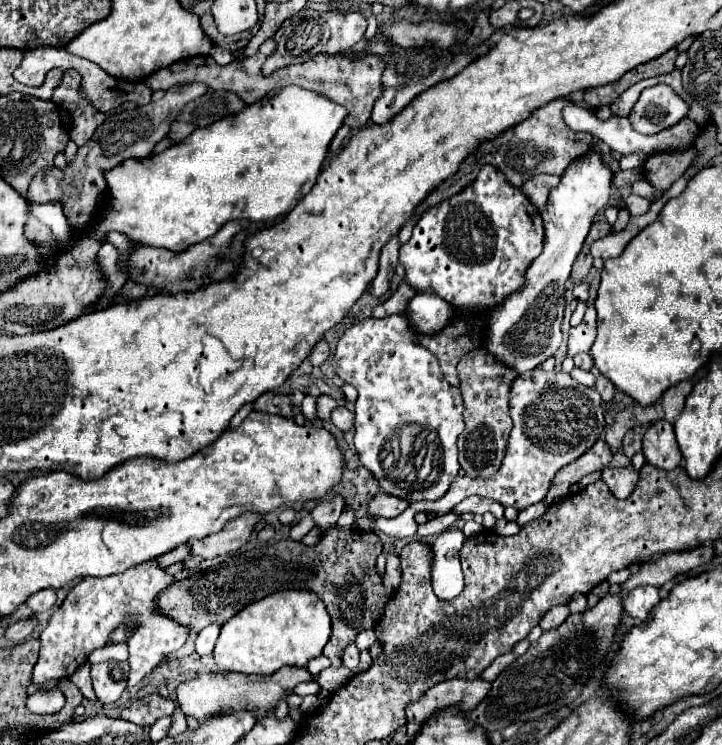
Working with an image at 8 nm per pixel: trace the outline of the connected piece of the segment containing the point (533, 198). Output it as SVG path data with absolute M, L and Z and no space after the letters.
M535 175L531 181L527 181L521 189L523 193L529 197L529 201L535 205L535 207L543 207L547 203L547 197L549 197L549 191L559 183L559 177L555 175Z

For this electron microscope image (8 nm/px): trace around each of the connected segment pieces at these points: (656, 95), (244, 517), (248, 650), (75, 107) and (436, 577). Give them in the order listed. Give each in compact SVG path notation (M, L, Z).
M655 85L641 93L639 101L629 113L629 121L641 135L655 135L683 117L687 117L689 105L667 85Z
M241 513L239 517L231 519L219 533L213 533L199 541L189 541L191 553L203 559L233 553L251 539L251 533L255 531L261 519L263 519L261 513Z
M277 591L267 595L245 609L241 609L235 617L231 617L223 627L221 635L215 643L213 657L221 671L237 671L245 675L273 675L281 667L307 667L313 657L323 653L331 635L331 617L323 605L323 601L313 591Z
M67 69L59 87L53 91L51 101L61 105L69 115L71 115L71 131L69 137L71 141L77 143L77 147L85 145L87 139L93 135L95 127L103 123L110 113L95 111L83 93L79 93L79 83L81 75L75 69Z
M449 529L441 533L433 547L433 591L439 599L453 599L463 591L463 573L459 565L459 549L465 535L461 529Z

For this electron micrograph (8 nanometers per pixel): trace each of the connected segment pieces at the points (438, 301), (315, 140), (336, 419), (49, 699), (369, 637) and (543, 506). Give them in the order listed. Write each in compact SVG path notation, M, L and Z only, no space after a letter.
M417 293L407 307L409 323L419 333L437 333L447 321L451 321L451 313L451 305L435 293Z
M295 85L275 89L265 95L265 99L247 105L243 111L223 117L209 127L195 129L179 145L171 145L155 157L127 161L127 165L111 169L111 173L107 173L111 197L107 195L105 207L87 237L99 237L99 241L103 241L105 233L119 231L139 245L163 247L173 253L181 253L187 247L215 235L219 227L231 219L277 219L279 215L289 213L299 199L311 191L327 157L331 139L343 125L345 117L347 109L315 91L299 89Z
M337 407L335 411L333 411L333 415L331 415L331 421L333 421L333 425L339 429L339 431L343 431L343 433L347 433L351 427L353 427L353 413L347 409L347 407Z
M45 689L45 691L37 691L33 695L29 695L27 699L27 707L33 713L39 715L47 715L47 713L55 713L59 709L63 709L65 705L65 695L61 689Z
M367 629L367 631L359 633L359 637L355 639L355 645L357 645L359 651L365 651L365 649L369 649L375 641L377 641L377 639L375 639L375 633L373 633L371 629Z
M546 500L533 504L526 509L519 512L517 521L520 527L523 527L525 523L528 523L541 515L544 515L549 508L549 504Z

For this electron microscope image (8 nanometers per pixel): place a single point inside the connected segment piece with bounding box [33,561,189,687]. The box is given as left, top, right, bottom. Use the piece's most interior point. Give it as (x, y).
(94, 606)

